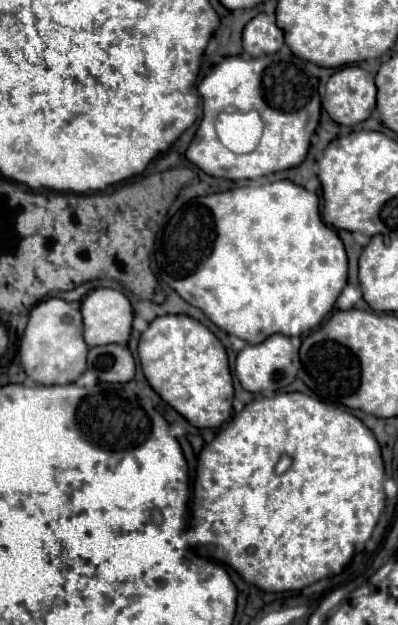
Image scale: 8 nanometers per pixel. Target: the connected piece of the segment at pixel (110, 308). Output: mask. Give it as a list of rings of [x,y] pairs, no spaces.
[[[96,288],[82,299],[84,341],[88,347],[118,343],[126,345],[132,329],[132,305],[124,293]]]

